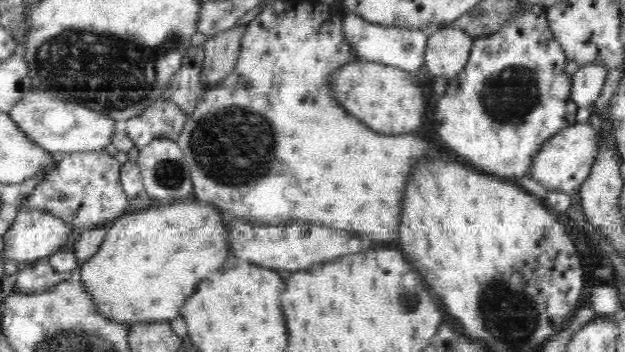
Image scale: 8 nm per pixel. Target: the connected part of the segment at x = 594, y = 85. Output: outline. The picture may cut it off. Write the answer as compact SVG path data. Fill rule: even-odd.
M605 61L587 63L572 75L571 96L578 109L593 107L599 99L607 75L607 65L604 63Z

